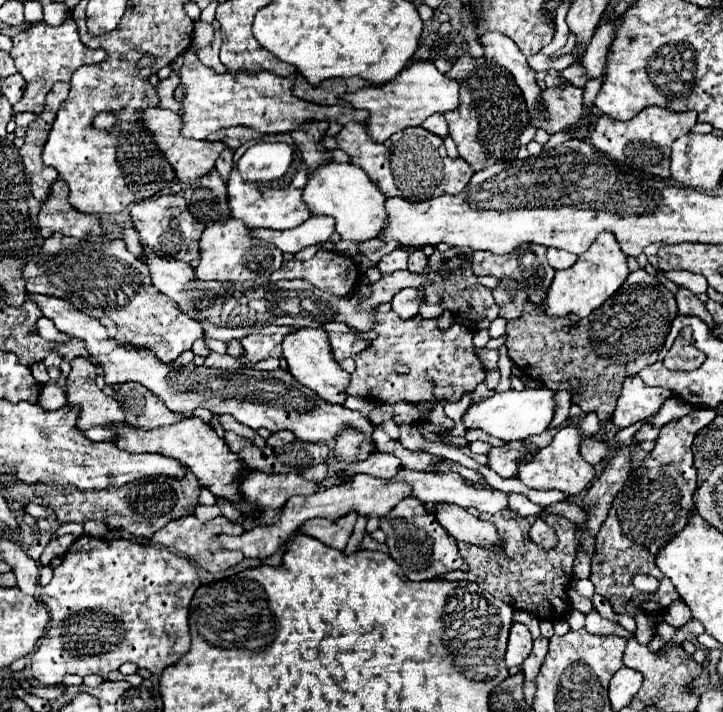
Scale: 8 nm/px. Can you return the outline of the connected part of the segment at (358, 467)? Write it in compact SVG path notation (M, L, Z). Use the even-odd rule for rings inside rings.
M374 453L366 461L360 461L356 465L348 465L348 473L352 473L352 475L368 473L368 475L374 475L374 477L390 479L390 477L394 477L398 473L398 467L400 467L400 459L396 455Z

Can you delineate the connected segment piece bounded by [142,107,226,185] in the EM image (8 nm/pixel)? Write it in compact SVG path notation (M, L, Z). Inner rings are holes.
M154 107L154 109L142 111L142 123L148 127L148 131L152 133L152 137L154 137L156 143L160 145L162 153L168 157L168 163L174 167L174 173L176 173L178 181L182 181L182 183L186 183L186 185L194 183L198 177L202 177L202 175L206 175L208 171L212 171L216 159L218 159L220 153L226 149L226 145L224 145L222 141L208 143L208 141L196 141L196 139L186 139L186 137L182 137L182 135L180 135L182 119L180 119L174 111L168 111L168 109Z

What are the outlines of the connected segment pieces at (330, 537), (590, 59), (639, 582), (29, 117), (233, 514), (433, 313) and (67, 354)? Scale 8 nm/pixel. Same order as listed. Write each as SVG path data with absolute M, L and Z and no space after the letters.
M350 513L348 517L340 517L340 519L334 519L334 521L315 521L310 519L300 525L300 531L302 535L310 535L334 549L344 549L346 547L346 541L348 537L352 535L352 529L354 529L354 523L356 523L356 513Z
M602 21L586 49L582 65L586 67L586 71L590 73L592 79L602 75L602 69L606 65L606 55L608 55L608 43L612 41L612 31L614 31L614 23Z
M644 575L634 577L634 587L640 591L646 591L646 593L656 591L656 585L658 585L658 581L654 577L644 577Z
M16 113L16 115L14 115L14 121L16 121L16 137L24 137L28 125L30 125L32 121L36 121L36 117L38 117L38 115L34 115L34 113Z
M218 499L218 505L222 509L222 515L228 517L228 519L232 519L232 521L238 521L242 517L242 513L234 505L230 505L226 499Z
M422 298L419 314L425 319L433 319L442 315L444 309L440 305L430 305Z
M74 339L72 343L58 343L56 345L56 353L60 355L60 357L64 357L64 359L76 359L76 357L84 357L84 359L90 359L92 355L90 355L90 351L86 349L86 345L84 345L84 341L80 341L80 339Z

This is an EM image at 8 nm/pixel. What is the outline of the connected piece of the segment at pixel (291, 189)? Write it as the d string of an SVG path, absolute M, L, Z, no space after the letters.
M232 169L230 181L228 181L228 203L232 209L232 217L244 221L246 227L266 227L266 229L292 229L302 225L306 219L312 217L312 211L306 209L306 203L302 199L302 191L306 187L306 175L298 175L292 181L286 181L286 185L262 185L262 183L250 183L244 181L238 173L238 169Z

